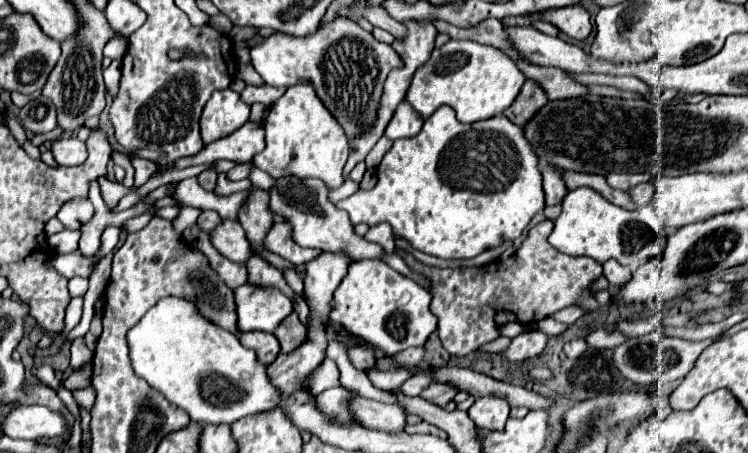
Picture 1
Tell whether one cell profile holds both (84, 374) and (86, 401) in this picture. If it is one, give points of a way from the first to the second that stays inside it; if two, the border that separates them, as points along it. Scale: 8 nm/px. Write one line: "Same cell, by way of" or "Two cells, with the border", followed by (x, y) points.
Two cells, with the border (71, 393), (81, 389), (86, 389), (91, 385)

